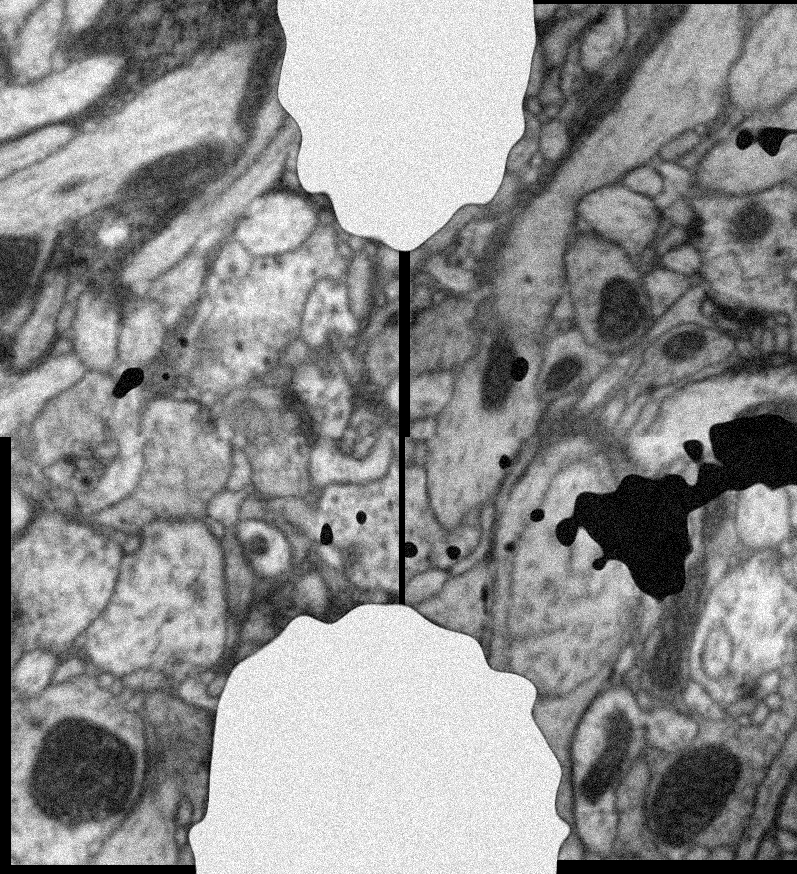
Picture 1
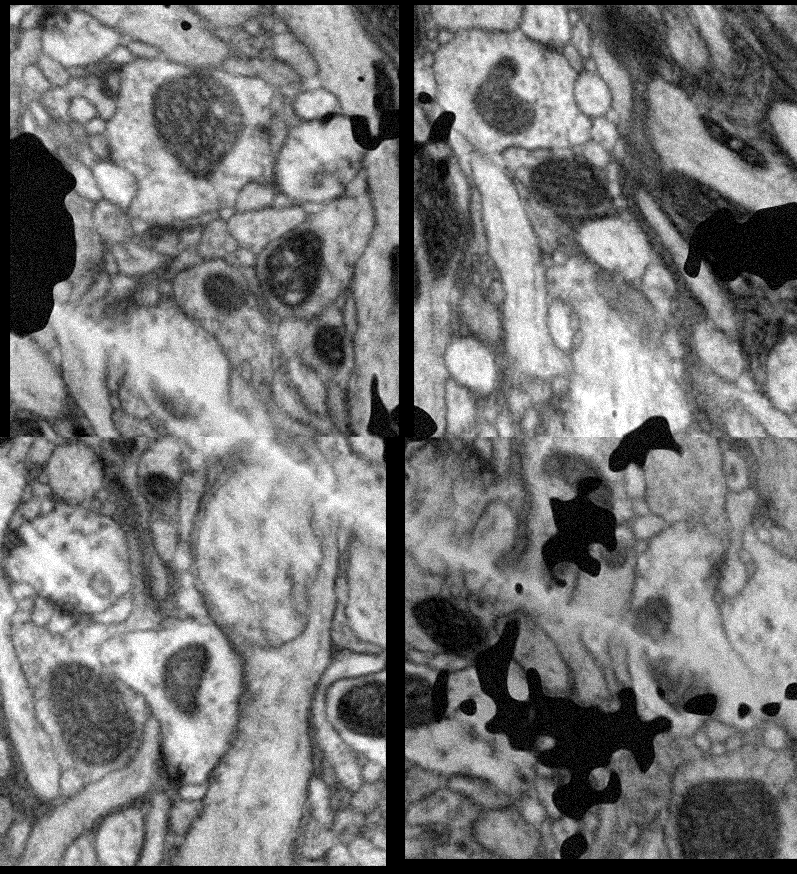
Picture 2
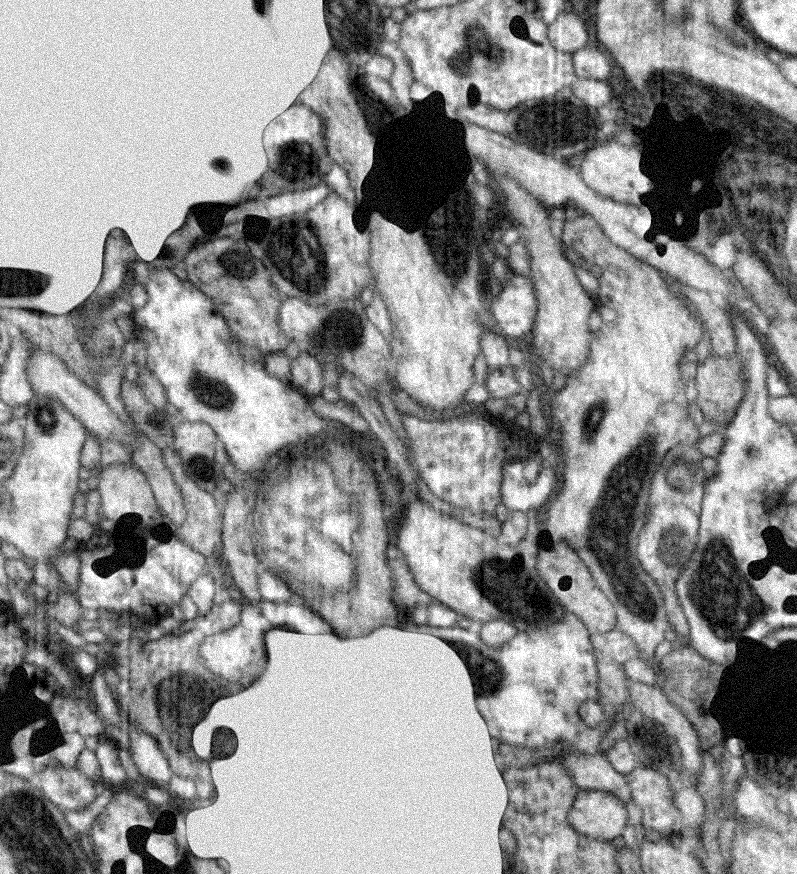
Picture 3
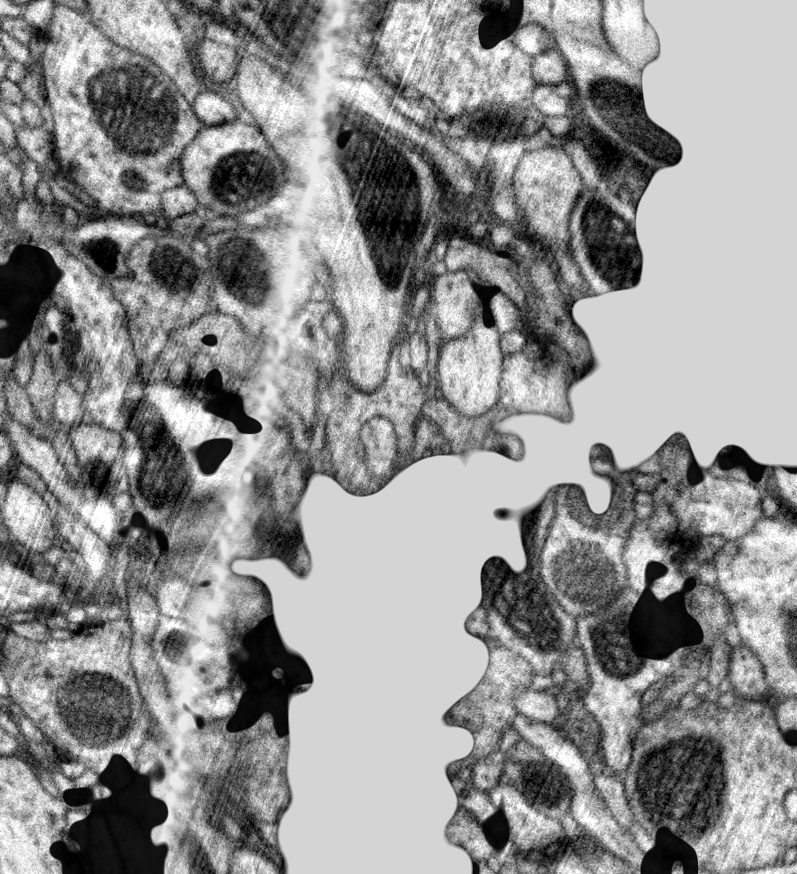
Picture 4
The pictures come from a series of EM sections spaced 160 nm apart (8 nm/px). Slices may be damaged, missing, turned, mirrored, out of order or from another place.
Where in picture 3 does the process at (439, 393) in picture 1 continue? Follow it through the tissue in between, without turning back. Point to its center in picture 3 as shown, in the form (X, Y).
(513, 313)

